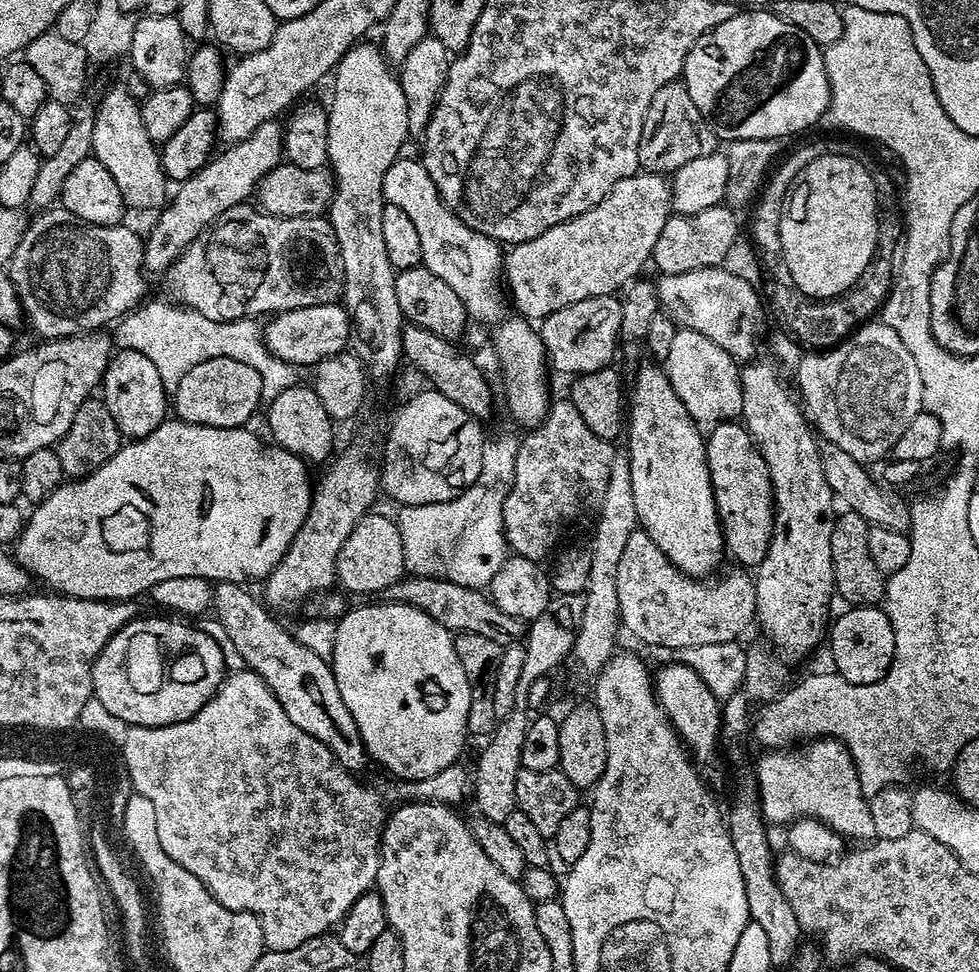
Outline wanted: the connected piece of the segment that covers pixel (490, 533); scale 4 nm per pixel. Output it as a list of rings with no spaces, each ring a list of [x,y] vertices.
[[[504,432],[493,440],[491,437],[482,450],[482,470],[478,478],[450,502],[409,504],[399,509],[400,516],[397,515],[395,521],[401,532],[404,567],[411,575],[438,576],[467,588],[487,589],[494,574],[498,574],[502,562],[510,555],[508,539],[504,533],[504,507],[514,482],[514,462],[520,442],[521,437],[512,432]]]

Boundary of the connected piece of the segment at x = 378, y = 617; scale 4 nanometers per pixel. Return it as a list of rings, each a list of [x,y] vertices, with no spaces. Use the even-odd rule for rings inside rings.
[[[383,603],[349,607],[336,620],[334,650],[330,657],[332,673],[338,682],[338,694],[342,694],[342,702],[346,702],[346,710],[350,710],[358,726],[369,757],[386,771],[393,772],[397,781],[430,778],[461,759],[460,751],[468,736],[472,681],[466,670],[462,670],[462,662],[458,662],[453,633],[414,606]]]

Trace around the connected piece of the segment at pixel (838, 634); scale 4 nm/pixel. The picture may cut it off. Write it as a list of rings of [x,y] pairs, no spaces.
[[[852,606],[844,612],[840,617],[833,619],[830,624],[830,640],[832,636],[832,660],[835,671],[842,677],[846,678],[846,682],[854,682],[855,684],[873,684],[886,675],[888,667],[892,665],[894,658],[894,630],[892,623],[883,607],[880,606]]]

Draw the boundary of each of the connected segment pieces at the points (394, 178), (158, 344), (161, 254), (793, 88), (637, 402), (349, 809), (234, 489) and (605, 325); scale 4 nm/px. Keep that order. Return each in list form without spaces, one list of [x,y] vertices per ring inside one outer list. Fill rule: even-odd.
[[[397,157],[384,175],[383,190],[385,203],[398,206],[413,219],[418,238],[421,239],[423,267],[454,290],[473,321],[496,321],[504,310],[504,304],[506,308],[506,298],[501,286],[504,257],[501,245],[448,207],[423,161],[419,159]]]
[[[156,300],[153,304],[149,302],[141,303],[132,309],[127,316],[120,317],[115,325],[114,344],[117,349],[129,348],[130,350],[138,350],[138,354],[146,354],[146,358],[150,358],[150,362],[154,362],[154,366],[158,366],[158,374],[162,374],[162,386],[169,394],[175,394],[178,390],[178,382],[182,382],[182,374],[186,374],[186,370],[190,370],[194,366],[198,366],[198,362],[206,362],[210,358],[238,358],[238,362],[246,362],[246,366],[254,366],[254,370],[258,370],[258,374],[262,378],[262,394],[264,400],[271,402],[278,394],[282,394],[282,390],[286,390],[291,384],[297,383],[298,372],[297,365],[287,364],[282,358],[278,358],[268,348],[267,343],[256,333],[256,328],[251,319],[234,320],[230,324],[219,324],[210,318],[206,318],[202,314],[195,312],[193,308],[185,308],[175,302],[167,302]]]
[[[275,119],[262,122],[262,126],[258,126],[258,130],[254,130],[254,134],[250,134],[250,138],[240,140],[237,144],[231,144],[223,150],[225,152],[217,151],[207,164],[200,167],[190,179],[183,181],[177,187],[180,189],[177,190],[172,204],[170,200],[159,209],[160,217],[153,222],[148,236],[146,232],[144,240],[144,268],[149,273],[167,273],[169,266],[183,254],[186,246],[190,246],[190,242],[194,242],[194,238],[201,236],[215,220],[222,214],[226,214],[226,210],[230,210],[230,206],[245,203],[255,193],[256,187],[260,185],[260,180],[266,178],[266,174],[270,174],[270,170],[274,170],[281,164],[284,156],[284,133],[281,121]]]
[[[764,10],[764,12],[737,11],[734,18],[722,22],[717,28],[710,30],[702,38],[698,38],[698,42],[694,42],[694,46],[684,63],[682,82],[686,86],[686,90],[690,90],[690,98],[694,98],[694,106],[698,106],[698,110],[702,110],[705,118],[712,123],[717,137],[724,142],[741,140],[742,138],[780,140],[785,138],[784,136],[794,135],[795,132],[804,132],[811,124],[818,123],[823,116],[826,116],[832,103],[832,81],[828,78],[824,65],[824,53],[820,45],[814,42],[814,38],[810,38],[810,34],[806,34],[806,30],[802,30],[798,26],[790,26],[790,22],[782,22],[782,18],[775,16],[771,10]]]
[[[651,363],[637,370],[632,388],[630,384],[630,403],[626,408],[626,455],[630,466],[630,486],[634,486],[634,510],[638,510],[639,527],[678,570],[687,576],[708,578],[717,571],[715,568],[719,566],[720,559],[725,559],[726,549],[708,469],[706,436],[686,406],[682,406],[682,398],[674,394],[667,371],[659,363]]]
[[[243,671],[233,676],[232,673],[225,675],[219,690],[210,702],[206,702],[206,706],[202,706],[202,710],[198,710],[196,716],[166,726],[129,727],[122,755],[134,791],[142,794],[142,798],[150,798],[150,803],[154,805],[154,822],[158,822],[158,842],[162,850],[166,850],[178,866],[186,866],[186,870],[203,882],[208,893],[222,906],[235,912],[254,914],[260,920],[267,951],[294,950],[294,946],[302,946],[310,938],[331,933],[357,898],[373,891],[380,865],[380,835],[384,833],[384,821],[388,819],[390,808],[384,805],[384,796],[374,785],[363,784],[356,777],[359,775],[344,766],[329,748],[318,742],[318,738],[306,734],[306,730],[298,730],[298,726],[286,718],[282,702],[278,702],[257,672]]]
[[[175,418],[165,419],[150,434],[140,440],[125,443],[103,464],[97,472],[89,476],[69,479],[48,494],[47,497],[31,509],[26,523],[14,544],[14,555],[22,567],[33,577],[36,576],[44,584],[49,584],[51,591],[65,596],[77,596],[83,600],[131,600],[136,596],[151,593],[158,582],[166,582],[166,578],[190,578],[197,576],[209,582],[234,582],[244,584],[248,580],[263,581],[278,566],[278,562],[286,554],[290,542],[294,542],[294,534],[302,530],[302,522],[306,522],[310,502],[314,491],[314,480],[308,477],[309,465],[292,452],[277,448],[271,442],[259,440],[254,433],[242,428],[215,428],[214,426],[198,426],[190,422],[182,422]]]
[[[616,294],[582,298],[582,302],[574,302],[562,310],[554,310],[554,314],[539,321],[538,331],[545,346],[547,363],[553,373],[593,372],[609,367],[613,363],[612,355],[616,352],[622,326],[620,302],[621,297]]]

